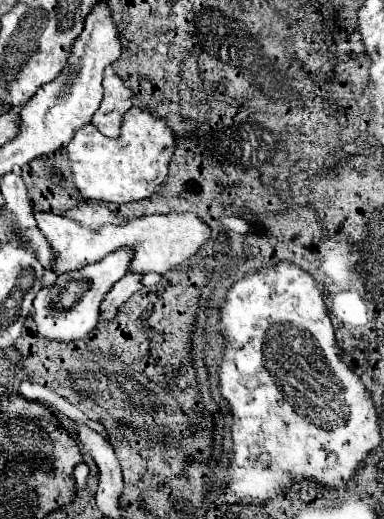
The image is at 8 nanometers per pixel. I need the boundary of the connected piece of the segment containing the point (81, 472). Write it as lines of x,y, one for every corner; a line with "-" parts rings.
80,462
74,468
73,475
76,482
76,491
77,493
82,493
87,489
87,481
90,475
89,467
84,462

